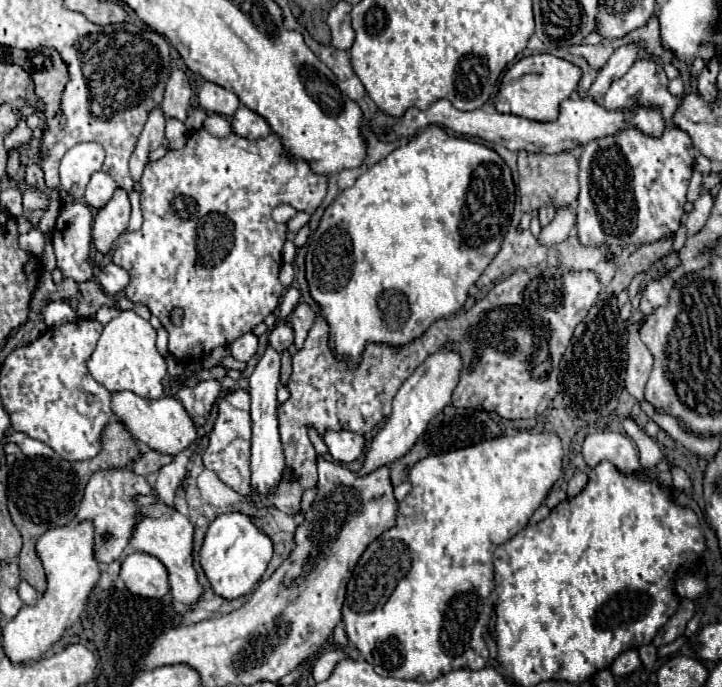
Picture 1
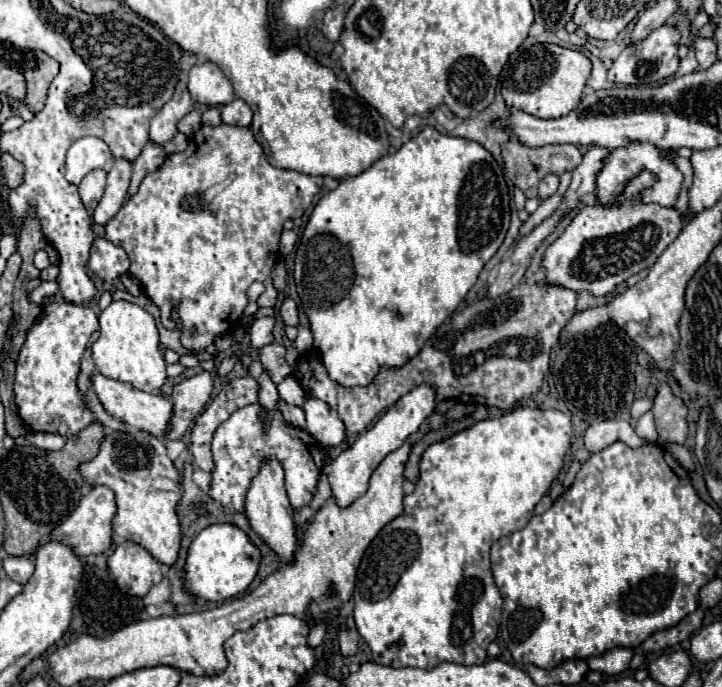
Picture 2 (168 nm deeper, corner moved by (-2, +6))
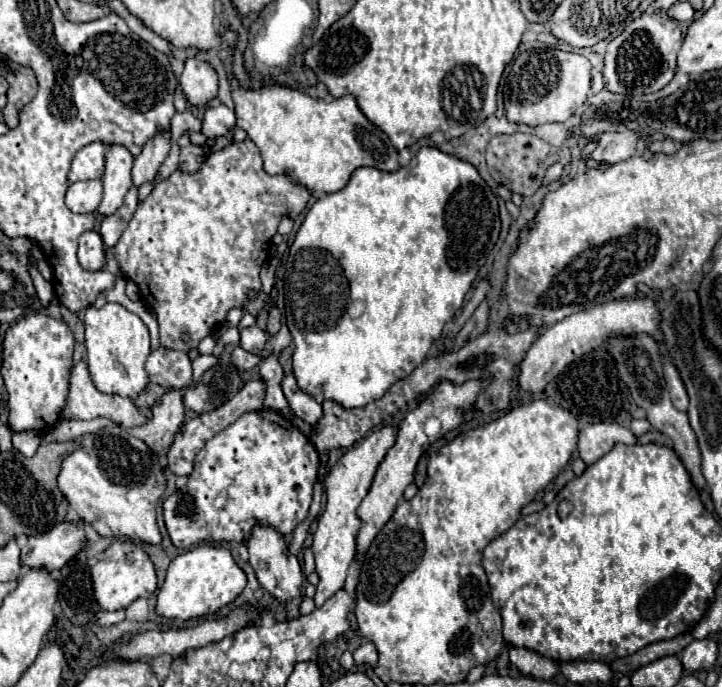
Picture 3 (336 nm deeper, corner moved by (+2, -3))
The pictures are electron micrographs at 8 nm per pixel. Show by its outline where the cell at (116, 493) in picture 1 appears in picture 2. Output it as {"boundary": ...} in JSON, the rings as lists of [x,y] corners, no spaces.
{"boundary":[[[93,487],[77,505],[77,509],[59,525],[51,531],[51,541],[59,541],[67,547],[73,549],[75,555],[97,555],[103,553],[111,547],[111,519],[115,517],[115,497],[113,491],[107,487]]]}

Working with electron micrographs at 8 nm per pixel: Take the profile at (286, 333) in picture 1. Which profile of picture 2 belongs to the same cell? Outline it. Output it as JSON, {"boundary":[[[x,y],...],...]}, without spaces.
{"boundary":[[[273,317],[255,319],[249,329],[249,337],[251,337],[253,349],[261,349],[261,347],[273,343]]]}

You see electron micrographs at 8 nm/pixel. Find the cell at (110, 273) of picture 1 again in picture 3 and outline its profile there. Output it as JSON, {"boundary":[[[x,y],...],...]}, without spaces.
{"boundary":[[[85,232],[79,238],[79,264],[89,272],[99,272],[107,264],[103,240],[97,232]]]}

